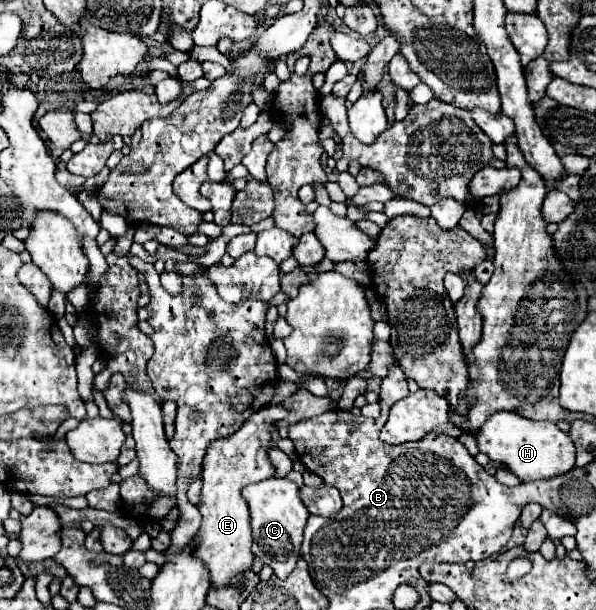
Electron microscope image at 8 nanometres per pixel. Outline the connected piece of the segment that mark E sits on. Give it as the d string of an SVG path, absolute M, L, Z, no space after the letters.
M264 406L262 410L258 410L256 414L252 414L252 418L248 418L240 430L228 438L220 438L216 440L210 448L208 454L204 458L204 470L202 470L202 500L198 504L198 510L202 514L202 526L196 534L196 546L192 548L192 556L202 560L206 564L206 568L210 570L210 586L212 588L228 588L230 580L238 574L244 574L252 568L252 560L254 554L250 550L252 546L252 526L250 526L250 508L244 502L244 498L240 496L240 490L246 488L248 484L256 484L262 482L266 478L274 476L274 466L268 462L268 446L272 446L272 438L270 438L270 430L268 426L274 424L276 420L286 418L286 408L278 406Z

